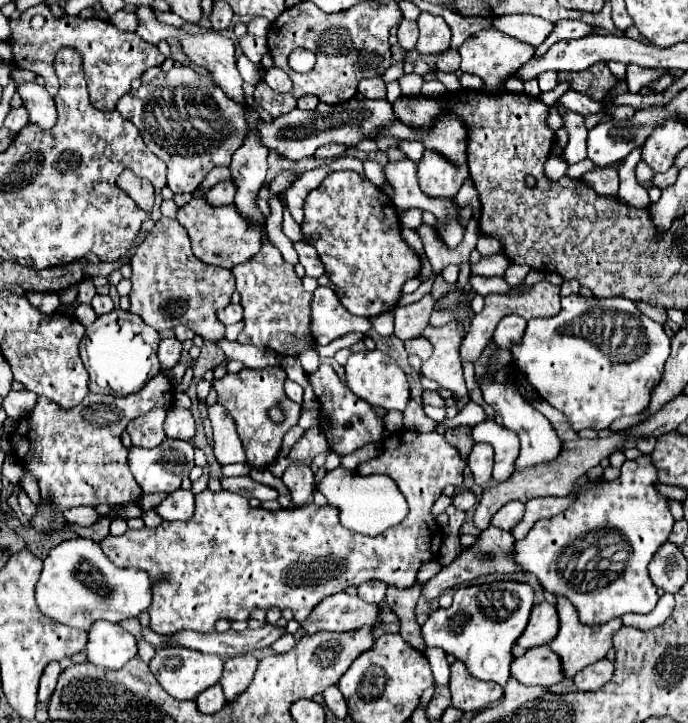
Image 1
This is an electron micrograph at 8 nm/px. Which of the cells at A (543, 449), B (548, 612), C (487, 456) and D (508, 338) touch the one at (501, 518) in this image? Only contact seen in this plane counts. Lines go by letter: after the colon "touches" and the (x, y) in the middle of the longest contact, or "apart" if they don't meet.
A: apart
B: apart
C: apart
D: apart

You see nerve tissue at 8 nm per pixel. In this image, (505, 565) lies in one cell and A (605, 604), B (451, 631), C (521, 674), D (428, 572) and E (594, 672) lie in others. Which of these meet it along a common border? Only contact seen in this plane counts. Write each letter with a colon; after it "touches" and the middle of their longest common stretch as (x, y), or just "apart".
A: touches (514, 557)
B: touches (460, 585)
C: apart
D: touches (433, 576)
E: apart

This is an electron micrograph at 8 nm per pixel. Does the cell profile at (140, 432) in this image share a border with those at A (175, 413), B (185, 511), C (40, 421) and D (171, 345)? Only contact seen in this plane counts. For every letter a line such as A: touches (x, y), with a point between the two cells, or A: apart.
A: touches (163, 423)
B: apart
C: touches (144, 413)
D: apart

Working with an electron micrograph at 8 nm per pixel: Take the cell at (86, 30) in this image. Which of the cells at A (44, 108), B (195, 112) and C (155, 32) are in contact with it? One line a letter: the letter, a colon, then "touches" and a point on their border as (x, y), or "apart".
A: touches (48, 92)
B: touches (120, 98)
C: touches (144, 40)

